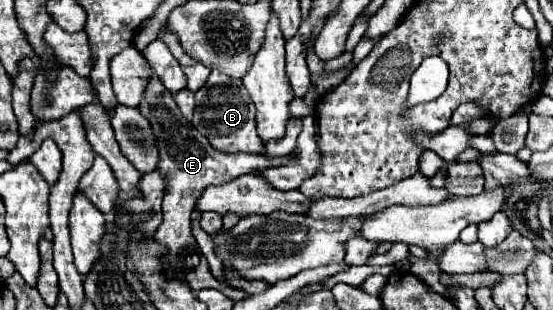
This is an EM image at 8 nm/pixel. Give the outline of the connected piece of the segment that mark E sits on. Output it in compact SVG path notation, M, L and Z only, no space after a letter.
M151 78L151 84L147 86L143 104L139 106L143 116L151 122L153 132L159 140L159 164L157 170L165 174L167 178L167 190L163 198L163 224L159 226L155 234L155 242L167 246L169 254L163 258L165 260L165 272L167 276L177 276L181 280L187 280L187 284L193 290L203 290L203 288L223 288L223 282L215 280L213 274L209 272L207 258L199 250L193 234L191 234L191 214L193 208L199 200L199 194L207 186L219 186L227 184L227 180L235 180L243 174L257 174L267 168L283 166L287 156L283 158L267 158L265 154L249 154L249 152L237 152L237 154L223 154L215 152L199 132L195 132L193 124L185 120L185 116L179 112L173 94L159 84L159 80Z

